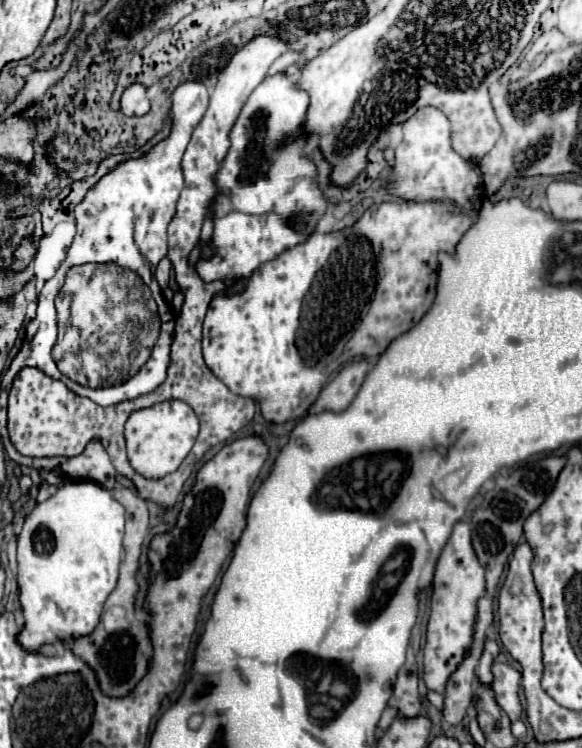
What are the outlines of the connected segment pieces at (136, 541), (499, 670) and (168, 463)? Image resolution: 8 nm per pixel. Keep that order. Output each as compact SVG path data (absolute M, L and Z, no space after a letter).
M116 487L112 491L112 497L126 509L126 535L124 535L126 557L120 565L120 581L118 581L118 587L110 593L110 597L104 605L104 613L102 613L100 623L94 629L94 633L76 639L72 643L72 651L96 673L96 681L100 685L102 695L126 697L140 683L140 679L148 673L150 659L152 659L150 627L144 621L138 621L134 615L134 601L138 595L136 573L140 569L142 543L148 533L148 505L144 499L140 499L136 495L136 491L132 491L128 487Z
M492 663L492 675L494 681L490 683L496 703L506 711L510 721L516 721L523 712L520 699L518 699L518 687L520 687L520 673L506 665L506 663Z
M176 399L138 409L126 421L126 447L130 465L146 479L162 479L164 475L174 473L190 453L196 437L198 417L194 409L188 403Z

